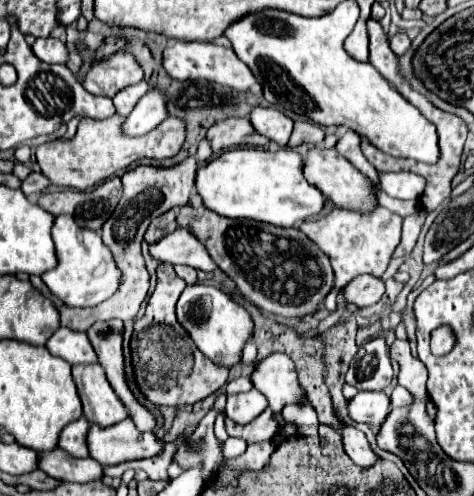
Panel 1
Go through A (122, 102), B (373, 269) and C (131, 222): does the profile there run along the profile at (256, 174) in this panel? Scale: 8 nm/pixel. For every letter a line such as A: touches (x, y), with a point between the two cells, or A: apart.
A: apart
B: touches (309, 218)
C: touches (194, 177)

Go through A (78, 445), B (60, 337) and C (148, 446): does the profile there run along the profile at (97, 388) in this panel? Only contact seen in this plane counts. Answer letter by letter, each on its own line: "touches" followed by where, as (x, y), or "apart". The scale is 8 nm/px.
A: touches (86, 419)
B: touches (84, 362)
C: touches (109, 425)

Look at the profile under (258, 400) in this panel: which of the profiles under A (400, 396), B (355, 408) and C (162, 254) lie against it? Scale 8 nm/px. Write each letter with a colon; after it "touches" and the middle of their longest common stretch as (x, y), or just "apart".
A: apart
B: apart
C: apart

